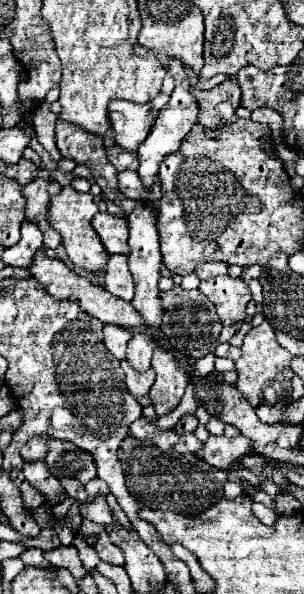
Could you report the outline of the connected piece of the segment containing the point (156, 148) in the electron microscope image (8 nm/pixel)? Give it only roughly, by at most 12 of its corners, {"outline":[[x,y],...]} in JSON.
{"outline":[[170,58],[176,88],[138,150],[138,174],[154,184],[162,156],[198,122],[184,66]]}

